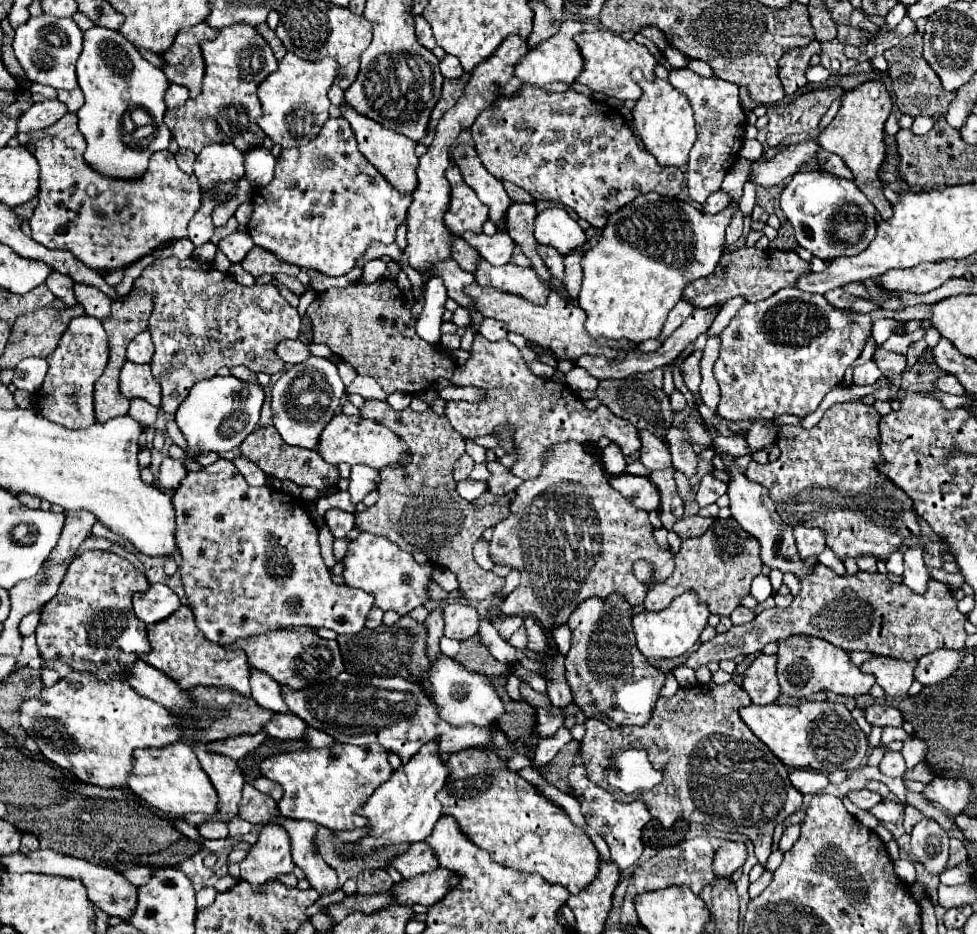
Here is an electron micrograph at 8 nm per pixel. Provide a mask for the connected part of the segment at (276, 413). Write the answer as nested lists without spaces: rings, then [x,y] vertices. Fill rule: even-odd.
[[[308,356],[304,362],[290,366],[272,386],[272,420],[282,440],[292,446],[316,448],[318,436],[340,408],[346,388],[338,376],[338,368],[330,358]]]

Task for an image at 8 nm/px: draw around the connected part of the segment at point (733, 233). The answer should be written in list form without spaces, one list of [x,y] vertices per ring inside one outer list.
[[[732,200],[734,206],[734,218],[730,220],[730,226],[726,228],[726,246],[730,246],[732,242],[736,242],[742,236],[742,212],[736,200]]]

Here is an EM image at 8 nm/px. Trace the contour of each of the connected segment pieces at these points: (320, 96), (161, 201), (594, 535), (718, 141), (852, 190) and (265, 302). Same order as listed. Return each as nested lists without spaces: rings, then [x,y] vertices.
[[[286,54],[280,60],[278,70],[272,72],[260,86],[258,98],[262,102],[262,116],[258,118],[258,126],[264,130],[274,144],[282,148],[298,148],[306,142],[312,142],[324,128],[330,108],[328,90],[338,74],[338,62],[334,58],[322,58],[318,62],[308,62],[298,58],[296,54]]]
[[[64,114],[56,124],[48,126],[46,130],[40,130],[40,132],[34,132],[30,134],[30,142],[36,144],[36,160],[38,160],[38,166],[40,166],[40,202],[34,210],[34,216],[30,218],[30,228],[32,228],[32,238],[36,242],[40,242],[42,246],[48,246],[48,248],[64,248],[64,250],[70,250],[80,262],[84,262],[86,266],[90,266],[92,270],[96,272],[110,272],[110,270],[118,270],[118,268],[128,268],[130,264],[134,264],[136,260],[140,260],[142,256],[150,254],[152,250],[164,246],[166,242],[172,242],[176,238],[186,238],[186,226],[190,222],[190,218],[196,214],[198,206],[200,206],[200,186],[198,186],[198,180],[194,178],[194,174],[186,174],[178,168],[176,164],[176,158],[172,152],[168,150],[162,150],[162,152],[154,152],[152,158],[150,158],[150,164],[148,164],[148,170],[142,178],[134,178],[134,180],[118,180],[118,178],[106,178],[104,174],[98,174],[86,160],[84,160],[84,150],[86,150],[86,140],[82,138],[82,132],[78,130],[78,120],[76,120],[76,114]]]
[[[566,442],[552,448],[542,474],[536,480],[526,480],[516,488],[516,498],[510,504],[510,516],[494,528],[490,544],[494,564],[510,564],[522,574],[520,586],[502,602],[502,614],[536,616],[544,628],[552,628],[554,624],[568,622],[572,610],[592,596],[606,598],[610,592],[620,592],[632,606],[642,604],[648,586],[638,582],[632,574],[632,564],[640,558],[654,564],[656,580],[664,580],[672,574],[676,552],[672,552],[670,546],[666,550],[658,546],[654,538],[656,528],[650,524],[648,512],[612,488],[608,478],[610,476],[606,474],[600,456],[592,454],[582,444]]]
[[[688,68],[672,70],[668,82],[690,100],[692,110],[694,110],[698,140],[690,150],[686,186],[688,186],[690,198],[704,204],[704,200],[712,192],[720,190],[726,172],[732,168],[732,164],[738,156],[738,150],[742,148],[746,114],[744,114],[740,100],[738,100],[738,86],[734,82],[726,82],[722,78],[716,78],[716,76],[702,78]]]
[[[798,172],[792,176],[792,180],[784,186],[784,192],[780,196],[780,208],[784,210],[788,222],[794,228],[794,236],[798,240],[798,244],[806,250],[810,250],[814,256],[822,258],[822,260],[834,260],[846,254],[858,254],[868,246],[868,238],[862,238],[856,244],[838,244],[838,240],[834,238],[834,226],[832,226],[832,216],[840,210],[844,210],[844,206],[854,204],[860,208],[860,212],[864,214],[866,222],[868,222],[868,230],[874,230],[874,216],[876,216],[876,208],[874,204],[866,198],[866,194],[862,194],[858,190],[858,186],[854,184],[854,180],[842,180],[842,178],[832,178],[832,174],[826,172]]]
[[[166,258],[150,264],[136,280],[134,288],[150,294],[154,310],[150,316],[150,334],[156,346],[152,356],[152,374],[162,386],[162,408],[174,414],[180,402],[186,398],[188,390],[204,378],[212,378],[222,366],[246,366],[252,372],[276,374],[284,368],[284,362],[274,354],[274,346],[284,338],[298,338],[300,316],[294,306],[290,306],[274,284],[242,286],[232,276],[218,272],[212,264],[198,264],[196,260]]]

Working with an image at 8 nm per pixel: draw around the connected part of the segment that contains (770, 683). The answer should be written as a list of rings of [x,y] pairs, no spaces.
[[[760,654],[746,670],[742,688],[750,694],[754,704],[772,704],[780,696],[776,656]]]

